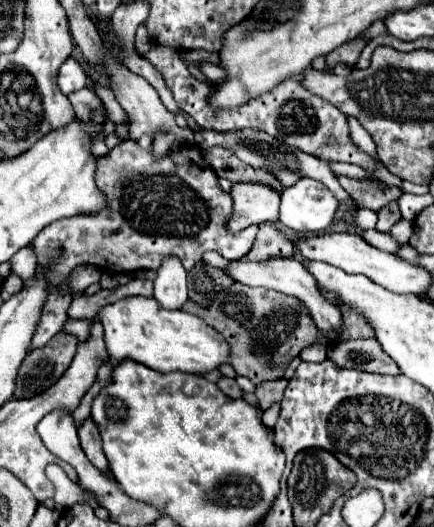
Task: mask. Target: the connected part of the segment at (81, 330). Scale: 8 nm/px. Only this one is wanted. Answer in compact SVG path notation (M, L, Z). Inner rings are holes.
M68 319L62 327L64 333L72 333L76 339L78 339L78 345L86 343L88 341L88 335L90 335L90 321L84 321L84 319Z

